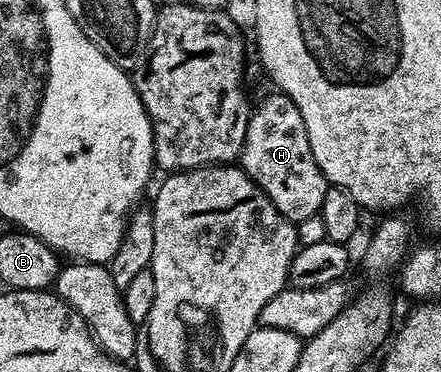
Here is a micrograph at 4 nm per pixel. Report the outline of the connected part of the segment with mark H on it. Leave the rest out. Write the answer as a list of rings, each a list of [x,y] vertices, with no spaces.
[[[275,90],[272,93],[272,96],[265,97],[256,108],[254,105],[250,109],[243,152],[239,155],[237,164],[246,176],[253,178],[253,182],[257,182],[257,186],[261,186],[261,190],[269,198],[269,202],[273,202],[273,206],[277,206],[277,210],[282,216],[289,218],[292,222],[298,222],[319,214],[319,207],[329,185],[313,158],[313,150],[309,150],[309,138],[305,130],[305,122],[301,122],[301,110],[297,110],[294,102],[282,92]]]

